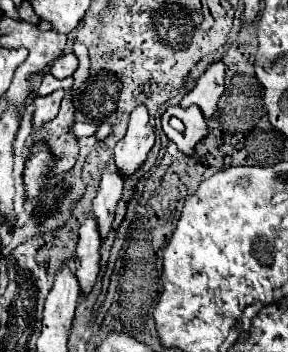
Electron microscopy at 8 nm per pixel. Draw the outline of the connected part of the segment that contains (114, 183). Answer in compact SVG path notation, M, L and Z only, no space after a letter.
M109 162L101 176L101 186L97 190L97 196L93 200L93 216L97 220L97 230L101 234L101 240L105 240L107 232L111 230L111 222L115 218L115 208L121 194L123 194L123 180L121 176L117 176L117 168L113 168L113 162Z

